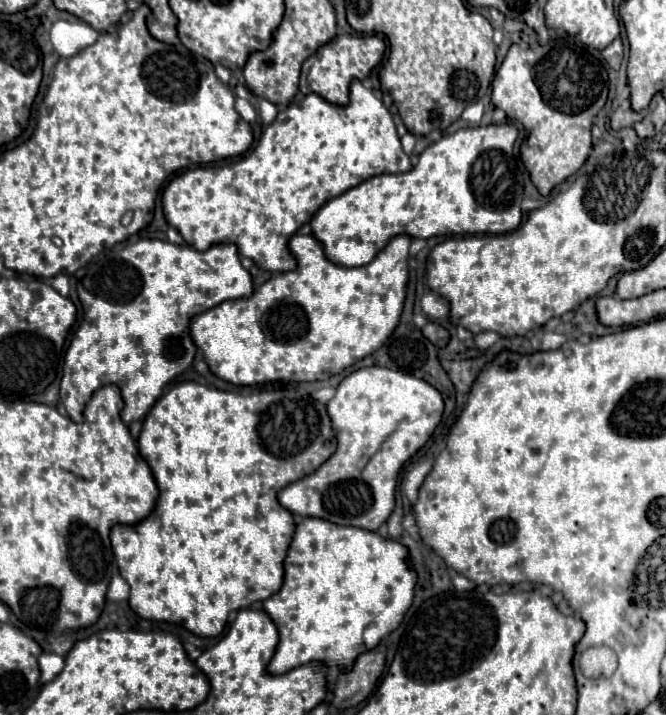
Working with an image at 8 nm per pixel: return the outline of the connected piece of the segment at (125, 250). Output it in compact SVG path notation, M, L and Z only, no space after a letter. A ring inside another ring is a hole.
M140 239L126 247L116 245L102 251L86 265L86 275L78 283L78 299L82 303L84 317L66 349L60 381L60 401L64 403L68 417L72 421L82 421L82 411L92 393L106 383L116 383L124 399L124 423L142 421L154 401L162 395L164 387L192 365L196 345L188 333L190 319L224 301L250 297L250 293L252 279L240 265L236 245L212 245L206 251L196 251L170 241Z

